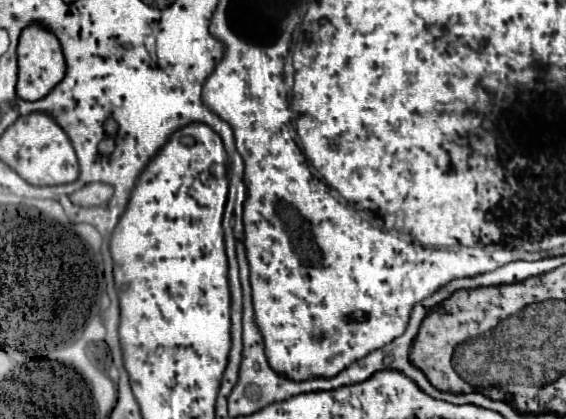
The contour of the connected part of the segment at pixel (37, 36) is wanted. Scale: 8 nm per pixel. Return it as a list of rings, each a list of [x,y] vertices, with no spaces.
[[[32,24],[22,30],[18,42],[18,82],[16,82],[16,96],[28,102],[42,100],[58,82],[62,82],[66,74],[66,60],[62,56],[62,48],[58,38],[48,32],[46,28]]]

